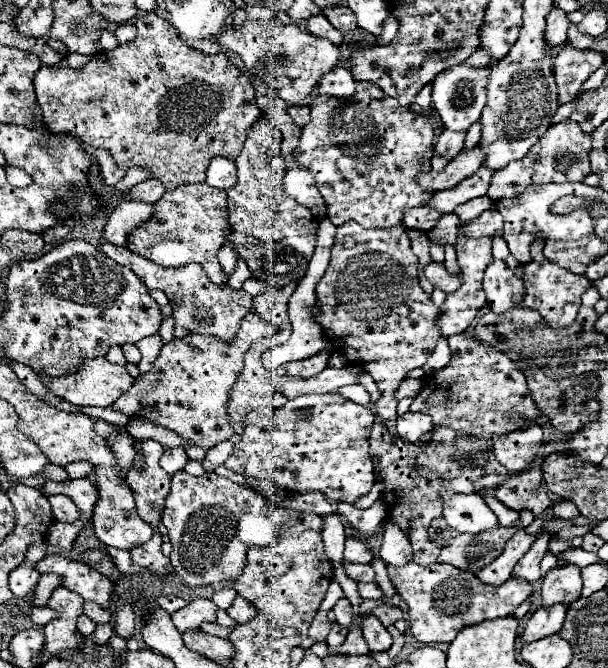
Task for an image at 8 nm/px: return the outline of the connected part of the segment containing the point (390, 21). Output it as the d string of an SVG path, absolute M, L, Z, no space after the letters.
M389 16L389 18L385 20L385 26L383 26L383 36L377 38L377 42L379 42L379 44L389 44L389 42L395 38L397 28L399 28L397 18L395 18L395 16Z

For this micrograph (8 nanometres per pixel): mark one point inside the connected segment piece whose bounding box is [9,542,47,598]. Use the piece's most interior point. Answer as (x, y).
(22, 581)

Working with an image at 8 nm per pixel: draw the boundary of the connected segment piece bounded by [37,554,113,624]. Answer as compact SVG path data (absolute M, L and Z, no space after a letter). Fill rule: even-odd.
M47 556L37 564L39 572L57 572L63 576L63 586L77 592L85 600L85 616L89 616L95 624L107 624L113 622L111 612L111 594L113 586L111 582L91 568L85 562L67 560L63 556Z

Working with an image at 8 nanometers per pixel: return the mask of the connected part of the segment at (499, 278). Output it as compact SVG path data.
M493 260L485 268L483 290L487 294L489 308L499 314L513 308L523 298L523 284L501 260Z

